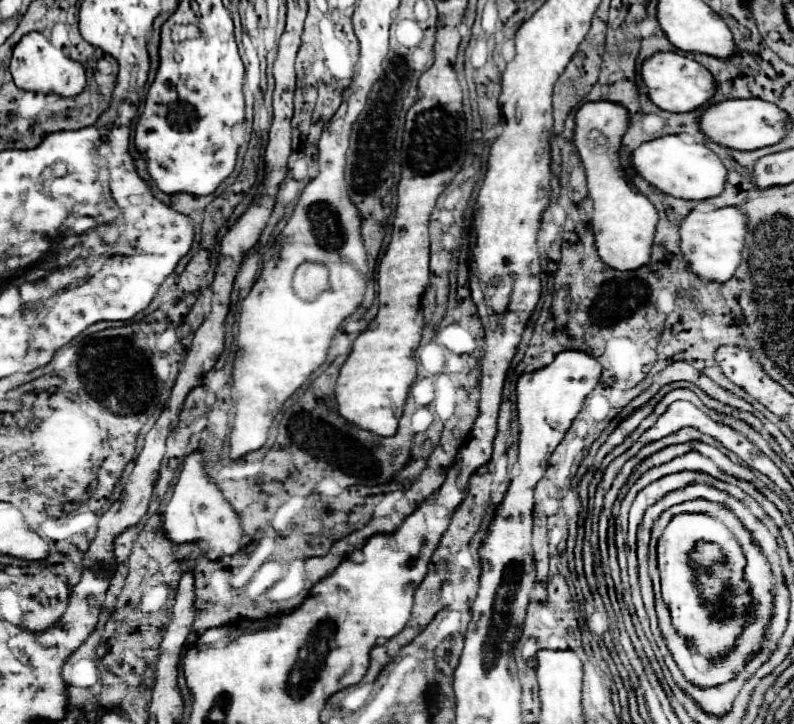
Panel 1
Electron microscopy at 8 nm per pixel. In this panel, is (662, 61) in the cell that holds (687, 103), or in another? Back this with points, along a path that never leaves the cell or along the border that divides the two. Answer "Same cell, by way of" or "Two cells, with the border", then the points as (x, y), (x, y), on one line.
Same cell, by way of (666, 84)

